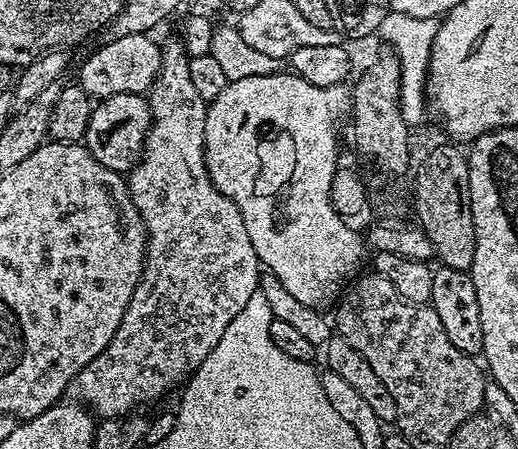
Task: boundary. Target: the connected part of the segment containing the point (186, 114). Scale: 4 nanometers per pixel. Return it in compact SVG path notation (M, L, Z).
M176 41L176 43L166 44L164 42L161 50L163 60L159 66L155 83L149 92L151 128L143 146L143 154L139 156L139 162L131 168L126 176L127 188L131 191L131 200L135 208L138 209L141 221L147 230L147 259L143 262L143 272L139 278L137 289L125 309L125 317L121 317L121 325L117 325L117 333L113 333L113 341L109 341L107 348L97 357L93 357L93 361L89 361L89 365L85 365L85 369L81 369L81 373L77 373L77 377L69 388L70 394L75 394L76 396L72 396L99 419L126 417L143 409L146 403L161 398L166 391L173 390L175 386L178 388L190 376L191 372L203 364L205 357L209 357L209 353L213 353L213 349L217 349L217 341L221 341L225 329L229 329L229 321L233 321L233 317L237 317L237 313L241 313L241 309L245 309L245 301L249 301L259 291L261 264L253 249L253 241L249 241L249 233L245 230L245 221L241 221L241 213L235 202L229 197L225 197L225 193L221 193L217 189L217 185L213 185L207 172L205 117L209 106L208 100L203 99L201 93L197 93L197 88L193 86L193 80L189 77L189 54L183 43Z

